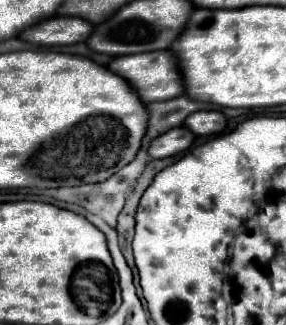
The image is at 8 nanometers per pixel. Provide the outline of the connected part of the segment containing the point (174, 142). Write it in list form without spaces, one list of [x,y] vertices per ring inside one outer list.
[[[183,125],[173,127],[151,143],[149,155],[153,159],[163,159],[163,157],[169,157],[169,155],[177,155],[181,151],[187,151],[191,147],[193,139],[195,139],[195,135],[187,127],[183,127]]]

